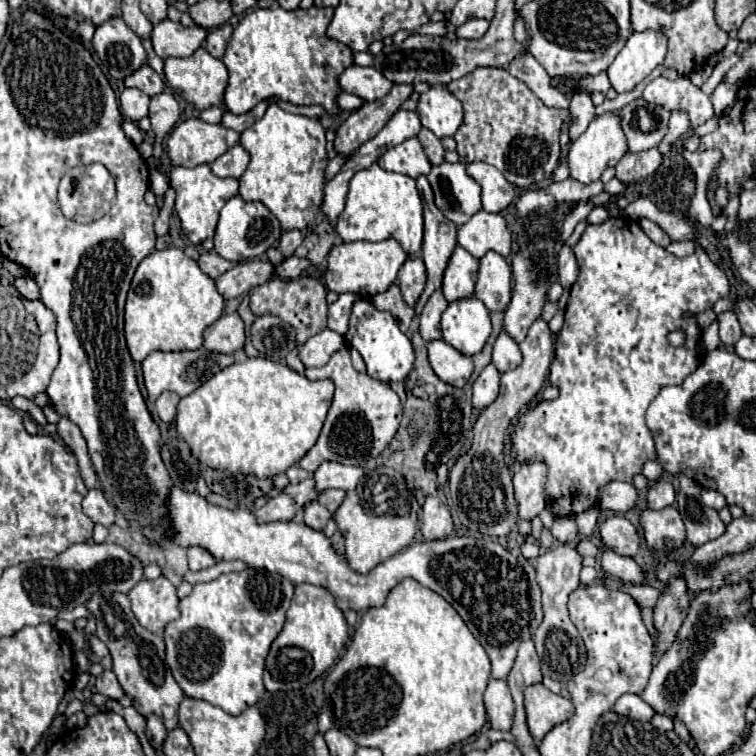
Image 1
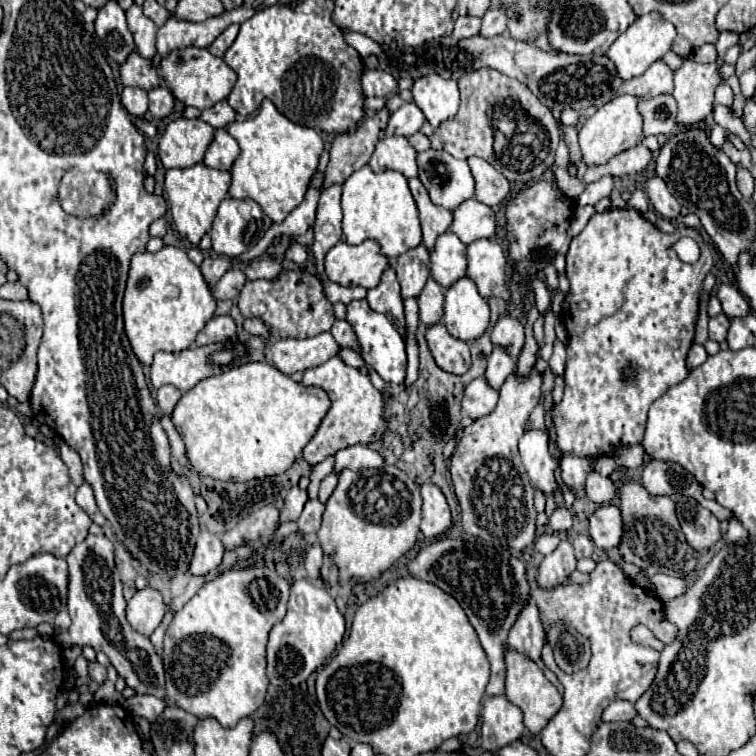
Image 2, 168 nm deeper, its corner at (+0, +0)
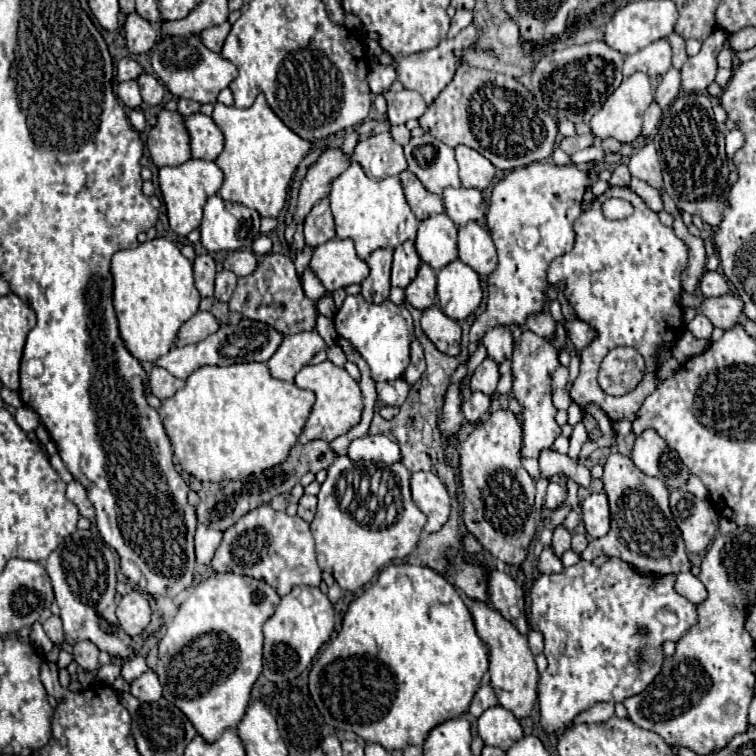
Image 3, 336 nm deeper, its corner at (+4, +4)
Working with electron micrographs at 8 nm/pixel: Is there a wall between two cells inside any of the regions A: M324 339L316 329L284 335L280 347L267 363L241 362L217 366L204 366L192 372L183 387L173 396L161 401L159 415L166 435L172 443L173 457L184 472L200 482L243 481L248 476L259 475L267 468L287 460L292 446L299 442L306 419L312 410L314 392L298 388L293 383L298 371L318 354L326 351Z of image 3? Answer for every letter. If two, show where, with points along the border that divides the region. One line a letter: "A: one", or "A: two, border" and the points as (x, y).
A: two, border (267, 363), (267, 368), (274, 377), (292, 382)

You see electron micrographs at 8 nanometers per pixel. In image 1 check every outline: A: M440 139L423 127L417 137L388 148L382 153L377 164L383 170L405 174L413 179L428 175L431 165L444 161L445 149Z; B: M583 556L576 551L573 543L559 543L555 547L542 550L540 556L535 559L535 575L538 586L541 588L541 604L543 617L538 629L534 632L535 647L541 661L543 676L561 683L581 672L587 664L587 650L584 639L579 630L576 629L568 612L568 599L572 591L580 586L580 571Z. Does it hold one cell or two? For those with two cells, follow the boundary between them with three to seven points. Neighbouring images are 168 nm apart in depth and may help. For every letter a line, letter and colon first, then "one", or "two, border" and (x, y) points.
A: two, border (417, 137), (421, 148), (431, 164)
B: one

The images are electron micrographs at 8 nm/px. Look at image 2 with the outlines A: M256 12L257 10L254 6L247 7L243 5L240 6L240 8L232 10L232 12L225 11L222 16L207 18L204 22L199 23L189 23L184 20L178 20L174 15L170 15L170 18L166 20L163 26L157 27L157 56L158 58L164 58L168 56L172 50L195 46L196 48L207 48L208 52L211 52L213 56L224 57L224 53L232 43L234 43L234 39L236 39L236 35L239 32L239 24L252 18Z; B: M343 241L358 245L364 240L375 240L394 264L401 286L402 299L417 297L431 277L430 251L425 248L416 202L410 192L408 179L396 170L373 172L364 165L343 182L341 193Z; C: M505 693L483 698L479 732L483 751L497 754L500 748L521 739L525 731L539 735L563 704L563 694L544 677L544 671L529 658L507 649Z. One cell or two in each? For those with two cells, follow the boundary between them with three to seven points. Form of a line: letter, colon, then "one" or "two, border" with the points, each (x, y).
A: two, border (238, 24), (236, 22), (230, 23), (207, 46), (207, 49)
B: two, border (422, 243), (402, 253), (394, 263)
C: two, border (505, 693), (522, 712), (526, 729)

